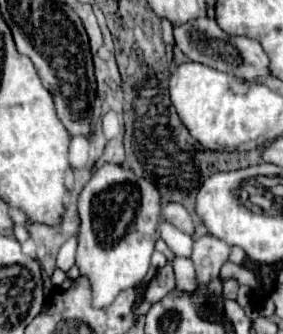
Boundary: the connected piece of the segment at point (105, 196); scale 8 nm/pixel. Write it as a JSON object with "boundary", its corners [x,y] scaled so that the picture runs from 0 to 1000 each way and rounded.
{"boundary":[[[371,488],[279,578],[272,632],[286,656],[272,799],[322,841],[329,913],[378,919],[420,871],[484,859],[527,811],[569,656],[569,584],[534,542],[484,530],[463,506]]]}

